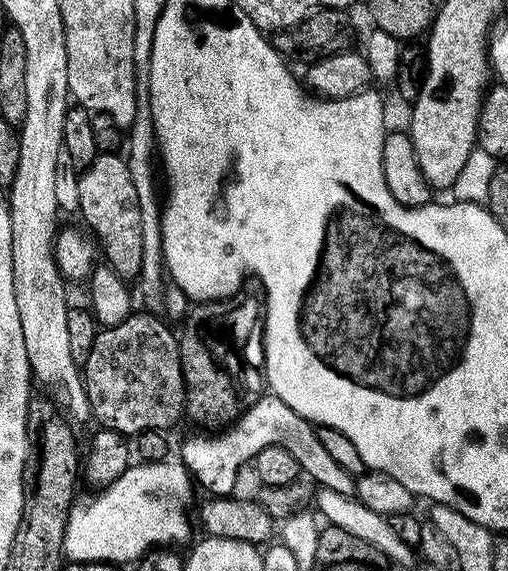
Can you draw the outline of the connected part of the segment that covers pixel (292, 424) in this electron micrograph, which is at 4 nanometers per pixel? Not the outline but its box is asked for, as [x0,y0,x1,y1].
[179,394,356,498]

